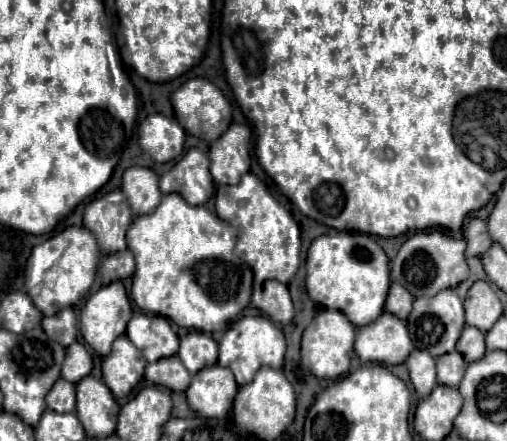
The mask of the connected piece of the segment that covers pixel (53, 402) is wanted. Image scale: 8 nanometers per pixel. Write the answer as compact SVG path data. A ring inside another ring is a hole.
M59 379L47 393L47 407L57 413L75 411L75 385L65 379Z

